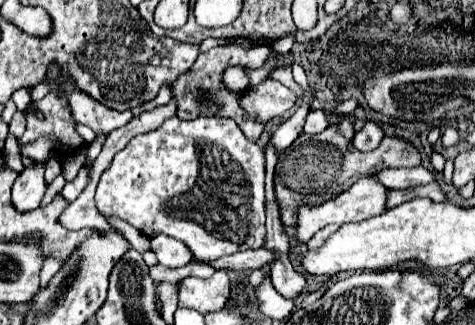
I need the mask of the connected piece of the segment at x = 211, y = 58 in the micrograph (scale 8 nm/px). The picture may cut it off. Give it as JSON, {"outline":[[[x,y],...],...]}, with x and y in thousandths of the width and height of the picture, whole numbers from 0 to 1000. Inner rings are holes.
{"outline":[[[469,142],[469,148],[444,148],[440,160],[427,160],[411,197],[398,209],[398,222],[381,228],[368,252],[364,252],[364,302],[381,308],[381,332],[373,338],[373,357],[385,369],[402,369],[417,357],[482,357],[491,363],[499,385],[528,431],[537,437],[549,406],[554,406],[554,382],[541,382],[537,369],[528,369],[507,326],[499,320],[499,283],[478,283],[465,265],[465,228],[474,209],[482,203],[528,203],[528,209],[549,209],[558,203],[558,191],[571,172],[571,148],[566,142],[537,142],[528,154],[512,154],[503,142]]]}

